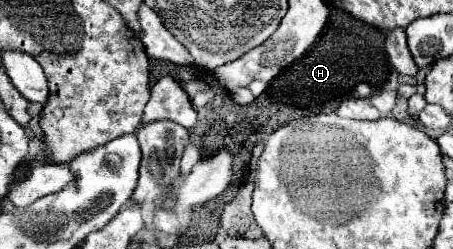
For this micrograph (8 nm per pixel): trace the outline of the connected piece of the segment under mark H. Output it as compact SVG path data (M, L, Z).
M329 17L317 33L315 41L305 49L305 53L287 65L271 83L269 89L259 95L251 105L237 105L231 99L231 93L221 89L213 77L211 71L201 69L197 65L169 65L165 61L153 61L151 59L151 85L155 77L171 75L173 79L179 77L179 85L185 89L185 93L191 97L191 103L199 115L197 125L191 129L191 143L195 143L203 157L209 159L213 151L225 149L233 155L233 171L245 173L247 163L251 159L251 149L255 143L269 137L275 129L281 125L305 117L305 115L317 115L317 113L331 113L337 109L337 105L353 97L355 87L359 83L367 83L371 89L379 89L387 77L389 77L389 63L383 49L385 35L371 25L359 21L359 37L341 37L337 29L329 25Z

